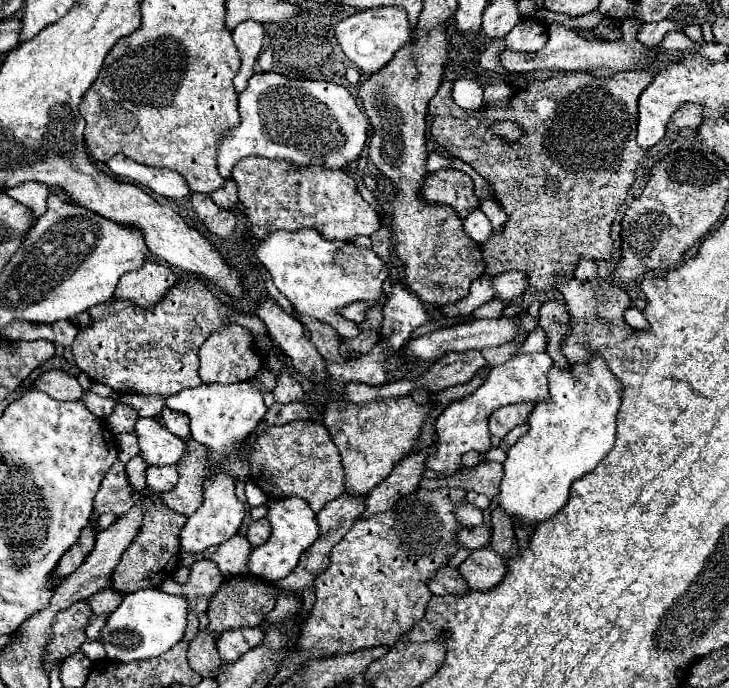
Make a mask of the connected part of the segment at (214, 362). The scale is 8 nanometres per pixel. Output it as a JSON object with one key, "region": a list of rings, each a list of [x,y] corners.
{"region":[[[229,324],[229,326],[223,326],[221,330],[213,332],[199,348],[199,360],[201,360],[199,378],[205,384],[245,382],[245,380],[251,380],[257,374],[257,370],[261,368],[261,360],[253,352],[253,334],[237,324]]]}

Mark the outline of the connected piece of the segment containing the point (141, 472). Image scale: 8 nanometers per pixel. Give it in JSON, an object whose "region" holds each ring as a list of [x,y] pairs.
{"region":[[[135,456],[135,458],[131,458],[129,462],[127,462],[127,476],[129,476],[129,482],[131,482],[131,486],[137,490],[137,492],[141,492],[145,486],[147,486],[147,482],[145,482],[145,470],[149,468],[149,464],[141,458],[141,456]]]}

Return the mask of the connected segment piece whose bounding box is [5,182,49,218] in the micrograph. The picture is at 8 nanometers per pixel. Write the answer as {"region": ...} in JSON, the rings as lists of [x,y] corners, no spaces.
{"region":[[[27,182],[27,184],[19,184],[15,188],[5,190],[7,196],[11,196],[13,200],[21,202],[23,206],[27,206],[33,212],[33,218],[39,218],[45,214],[47,210],[47,196],[49,196],[49,188],[45,184],[37,184],[37,182]]]}

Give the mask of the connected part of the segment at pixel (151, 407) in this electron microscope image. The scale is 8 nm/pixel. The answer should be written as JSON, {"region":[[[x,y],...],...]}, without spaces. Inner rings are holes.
{"region":[[[125,394],[119,398],[121,404],[125,406],[131,406],[139,412],[139,416],[157,416],[161,414],[163,406],[165,406],[165,400],[159,398],[159,396],[143,396],[143,394]]]}

